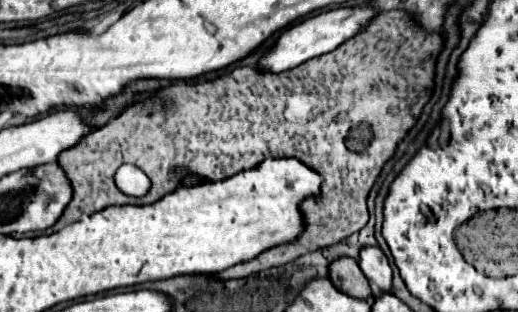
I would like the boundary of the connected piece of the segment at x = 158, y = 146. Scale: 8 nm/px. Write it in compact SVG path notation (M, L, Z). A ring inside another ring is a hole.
M238 67L204 83L168 87L164 89L164 97L158 99L168 103L168 93L172 99L170 109L162 109L156 101L138 105L88 135L76 149L66 149L66 153L58 155L58 165L64 169L72 185L72 201L46 233L54 233L78 221L82 215L92 215L108 205L154 203L180 187L182 179L188 175L204 181L222 181L244 169L254 169L264 159L278 157L296 157L322 175L320 195L300 203L304 233L290 243L262 251L252 261L214 273L214 279L240 279L270 267L286 265L300 255L342 241L368 223L366 197L380 175L380 169L394 153L394 147L390 139L362 139L356 137L356 133L342 133L334 121L326 121L326 117L336 117L336 109L328 97L322 97L324 101L320 103L318 119L304 125L288 123L284 119L284 107L286 99L298 93L296 69L280 75L262 75L254 67ZM326 145L334 145L334 149L342 149L342 153L330 153ZM124 163L140 167L152 179L152 189L142 199L128 197L114 185L114 173Z

